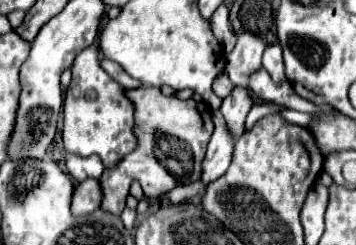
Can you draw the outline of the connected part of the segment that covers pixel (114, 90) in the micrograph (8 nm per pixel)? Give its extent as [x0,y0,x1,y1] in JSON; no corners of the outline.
[62,43,138,167]

